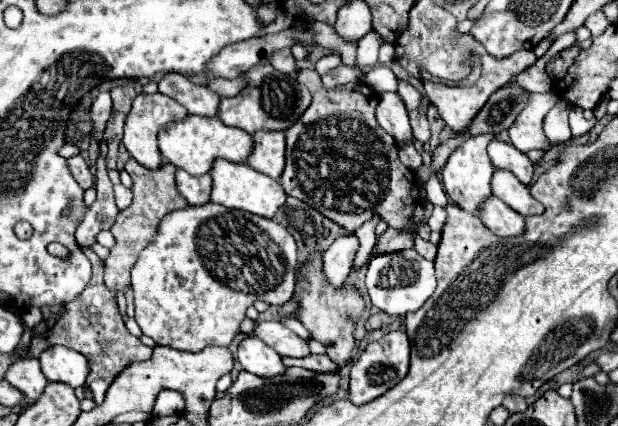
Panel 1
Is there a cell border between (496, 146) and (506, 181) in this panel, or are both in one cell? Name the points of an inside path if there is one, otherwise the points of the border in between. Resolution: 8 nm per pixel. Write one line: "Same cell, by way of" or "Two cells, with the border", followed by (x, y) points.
Two cells, with the border (496, 169), (508, 170), (509, 172), (511, 172), (511, 174), (514, 174), (525, 186), (530, 187)

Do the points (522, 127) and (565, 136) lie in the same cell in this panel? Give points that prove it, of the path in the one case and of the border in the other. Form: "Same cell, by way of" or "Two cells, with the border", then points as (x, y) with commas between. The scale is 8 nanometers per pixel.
Two cells, with the border (550, 145), (549, 139), (545, 136), (545, 131), (543, 130), (543, 120), (547, 112), (555, 104), (558, 104), (560, 99)

